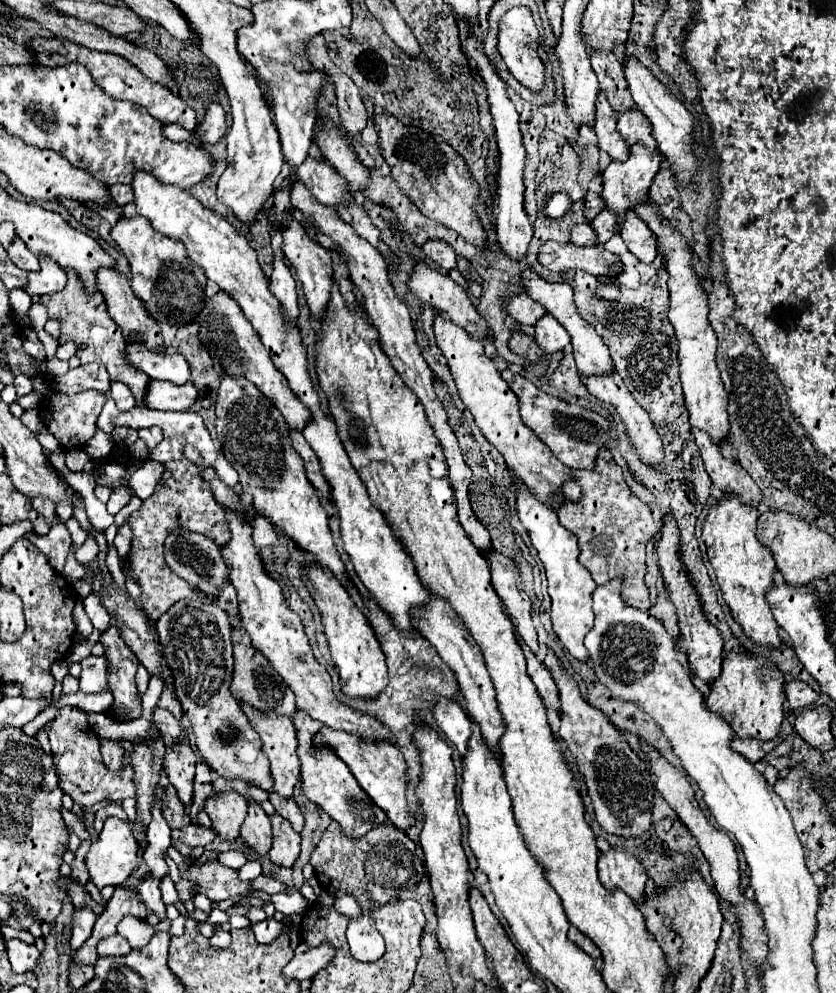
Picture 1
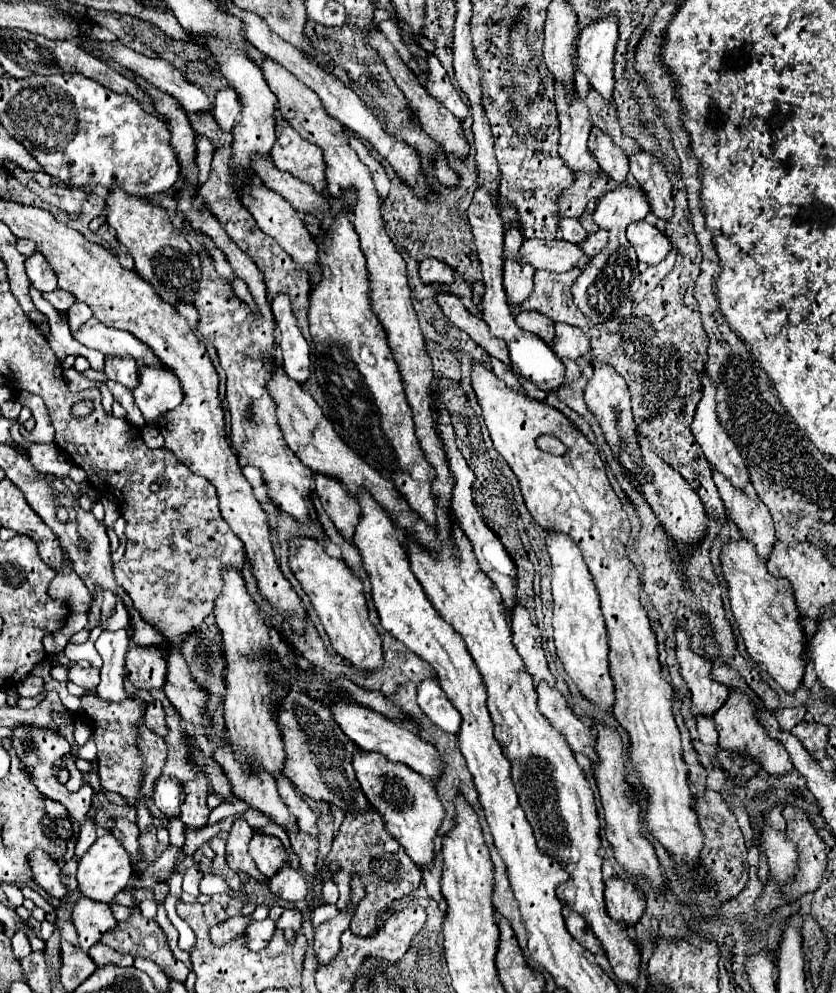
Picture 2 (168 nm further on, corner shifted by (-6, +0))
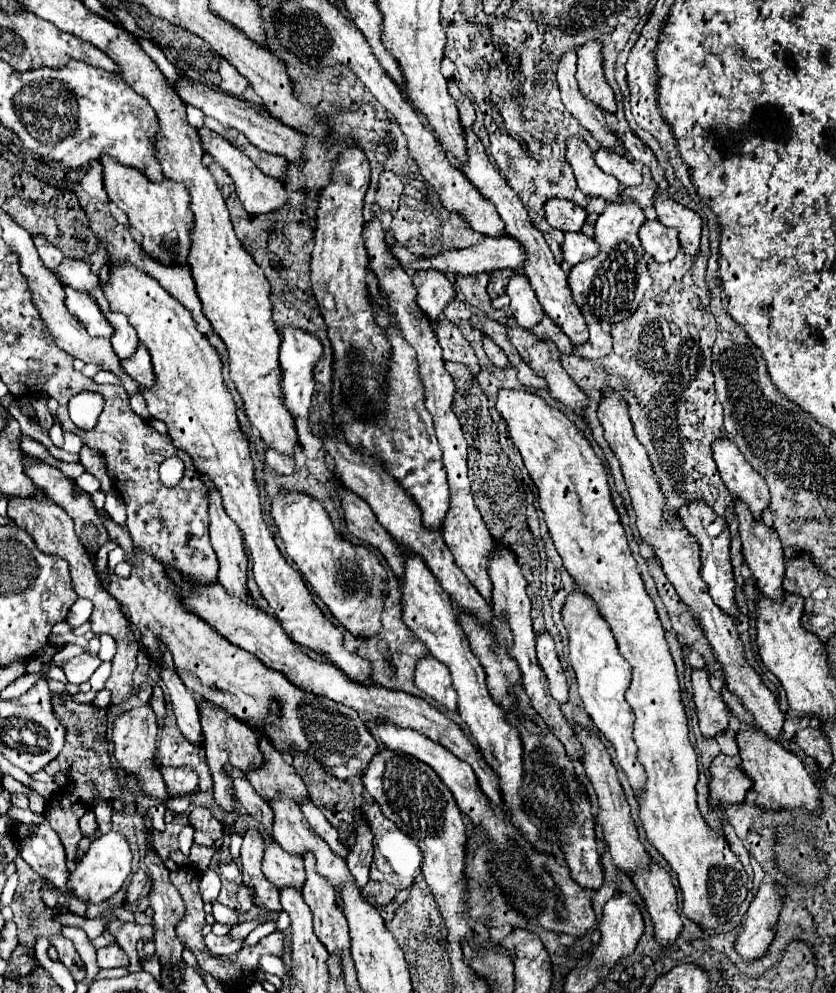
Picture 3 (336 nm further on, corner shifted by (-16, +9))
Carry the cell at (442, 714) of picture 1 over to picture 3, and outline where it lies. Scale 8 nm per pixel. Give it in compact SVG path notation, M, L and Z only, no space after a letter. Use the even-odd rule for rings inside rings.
M432 655L418 661L414 683L416 683L416 687L420 691L430 695L440 705L448 707L450 711L456 711L458 697L456 697L456 691L452 687L450 671L448 671L448 667L444 663L434 659Z

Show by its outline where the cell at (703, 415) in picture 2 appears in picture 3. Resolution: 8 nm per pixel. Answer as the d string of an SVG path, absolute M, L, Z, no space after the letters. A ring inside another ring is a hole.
M726 435L718 437L712 443L712 451L720 477L724 479L724 485L728 487L732 497L740 497L758 519L770 503L764 477L760 477L760 473L746 461L734 441L730 441Z

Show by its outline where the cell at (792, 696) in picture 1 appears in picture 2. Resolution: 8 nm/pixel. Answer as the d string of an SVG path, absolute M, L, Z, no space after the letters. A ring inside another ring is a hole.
M786 708L786 710L780 710L780 712L774 712L774 716L776 716L780 728L784 732L790 732L796 726L796 722L804 720L804 710L806 708Z

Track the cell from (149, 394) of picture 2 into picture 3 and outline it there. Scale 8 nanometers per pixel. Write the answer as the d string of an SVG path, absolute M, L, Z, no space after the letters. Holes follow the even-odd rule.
M140 345L140 349L136 349L136 353L128 359L128 361L120 361L122 369L140 383L140 387L150 389L156 383L156 375L152 371L152 361L148 357L148 351L144 349L144 345Z

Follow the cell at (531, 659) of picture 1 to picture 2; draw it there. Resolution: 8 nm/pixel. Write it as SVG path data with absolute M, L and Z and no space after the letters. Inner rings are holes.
M548 684L538 686L538 710L542 716L548 718L548 722L564 734L570 750L574 754L586 756L592 764L598 762L598 756L594 752L596 736L590 726L586 726L580 718L576 718L566 702L566 698L560 694L558 688L550 688Z

